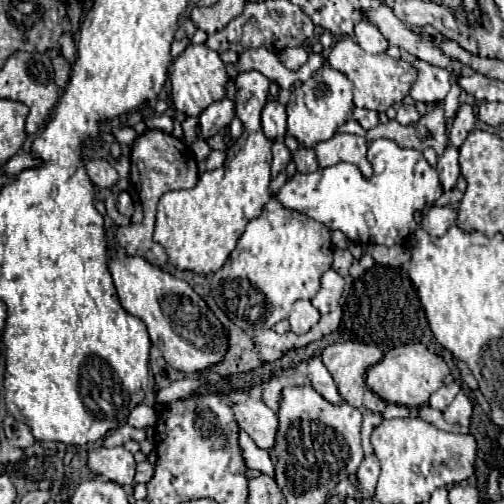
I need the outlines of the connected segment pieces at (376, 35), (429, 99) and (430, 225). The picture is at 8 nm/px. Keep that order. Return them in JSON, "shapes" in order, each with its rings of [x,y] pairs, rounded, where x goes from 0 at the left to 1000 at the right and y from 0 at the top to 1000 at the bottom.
{"shapes":[[[[728,40],[708,44],[708,52],[704,52],[704,79],[732,107],[756,107],[772,91],[768,79],[760,75],[760,67]]],[[[819,119],[819,131],[831,139],[827,163],[815,171],[812,190],[827,202],[843,202],[851,210],[867,210],[879,202],[895,175],[895,151],[887,139],[855,131],[839,119]]],[[[887,405],[887,409],[851,409],[835,448],[855,464],[855,468],[879,468],[907,437],[907,413]]]]}

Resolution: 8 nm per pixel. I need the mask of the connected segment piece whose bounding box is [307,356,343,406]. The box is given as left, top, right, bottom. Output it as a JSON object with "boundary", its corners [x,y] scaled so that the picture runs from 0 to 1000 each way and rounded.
{"boundary":[[[625,706],[625,710],[613,714],[609,742],[613,742],[613,754],[617,754],[621,770],[625,770],[645,794],[653,794],[657,802],[669,802],[669,806],[681,802],[681,790],[677,790],[677,782],[673,782],[673,774],[669,774],[669,762],[665,762],[665,754],[657,750],[657,742],[649,738],[649,730],[641,726],[641,718],[637,718],[633,706]]]}

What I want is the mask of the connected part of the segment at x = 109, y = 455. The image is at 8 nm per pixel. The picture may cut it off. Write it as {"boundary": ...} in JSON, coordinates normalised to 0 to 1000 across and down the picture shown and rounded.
{"boundary":[[[196,885],[185,889],[173,901],[173,929],[192,940],[192,944],[208,944],[220,956],[232,960],[264,960],[264,901],[252,897],[248,889],[212,889],[212,885]]]}

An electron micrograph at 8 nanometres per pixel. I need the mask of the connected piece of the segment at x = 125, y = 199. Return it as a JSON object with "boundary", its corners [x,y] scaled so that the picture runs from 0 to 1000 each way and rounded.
{"boundary":[[[240,381],[232,389],[232,417],[244,429],[260,429],[264,425],[264,401],[260,401],[260,389],[252,381]]]}

